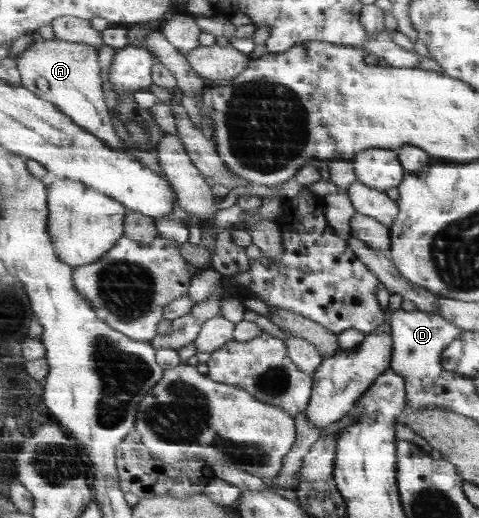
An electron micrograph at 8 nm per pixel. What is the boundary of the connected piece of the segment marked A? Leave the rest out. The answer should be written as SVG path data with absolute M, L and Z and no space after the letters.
M54 37L51 40L35 38L21 52L17 64L22 76L22 86L38 97L57 105L62 113L71 117L78 125L102 139L113 150L122 150L122 139L116 135L114 121L110 117L113 109L106 105L102 87L100 48L83 43L72 43Z

